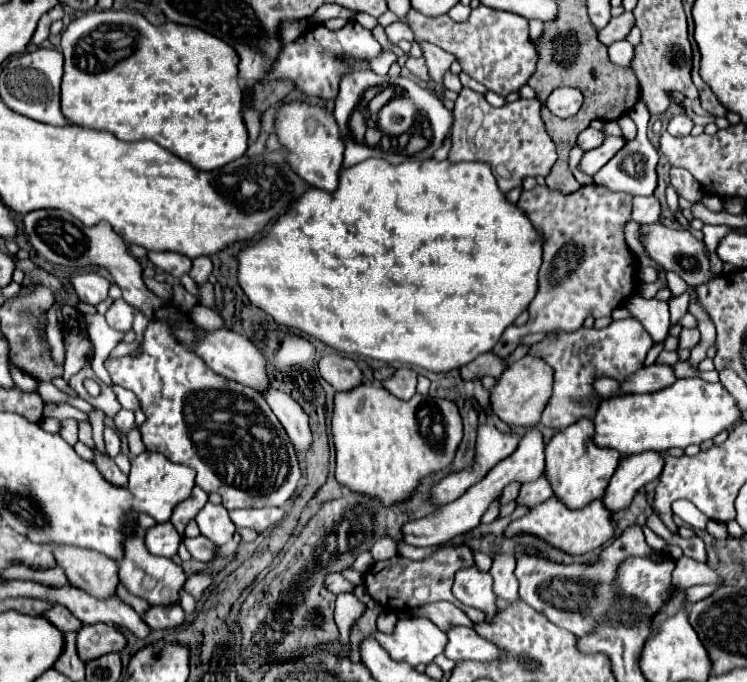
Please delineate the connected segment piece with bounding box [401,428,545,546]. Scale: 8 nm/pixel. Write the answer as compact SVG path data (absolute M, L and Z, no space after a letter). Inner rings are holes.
M529 428L521 436L521 442L519 442L517 450L509 458L505 458L497 466L493 466L489 470L489 474L481 482L473 484L461 498L441 506L437 512L425 516L425 518L411 520L411 522L403 524L403 528L401 528L403 538L401 540L405 544L411 544L411 546L437 546L437 544L443 544L443 542L459 536L459 534L465 534L465 532L469 532L469 530L479 526L481 516L485 514L489 504L501 494L501 490L509 482L513 482L513 480L517 480L521 484L533 482L533 478L539 478L543 474L543 470L545 470L545 442L543 442L543 434L537 428Z

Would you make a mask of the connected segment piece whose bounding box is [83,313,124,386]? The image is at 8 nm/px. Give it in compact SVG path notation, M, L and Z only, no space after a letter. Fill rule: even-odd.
M83 314L87 324L90 340L94 346L93 370L101 382L113 386L109 372L105 370L104 362L111 351L122 341L124 333L111 329L104 315Z

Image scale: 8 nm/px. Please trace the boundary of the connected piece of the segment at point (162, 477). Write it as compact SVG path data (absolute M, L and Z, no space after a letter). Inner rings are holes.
M143 452L135 458L131 458L131 472L129 472L129 492L133 494L133 510L149 514L157 522L167 522L173 514L173 508L187 500L191 496L191 490L195 486L195 474L187 466L173 464L161 454Z

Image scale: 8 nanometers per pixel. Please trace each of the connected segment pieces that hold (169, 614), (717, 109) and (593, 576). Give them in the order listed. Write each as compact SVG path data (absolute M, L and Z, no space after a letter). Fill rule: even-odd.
M157 604L149 606L149 610L143 614L143 620L153 630L173 628L179 626L185 620L185 612L181 604Z
M693 58L691 78L693 78L693 84L695 84L695 86L697 86L697 90L699 90L701 106L710 114L713 114L715 118L717 118L717 116L725 116L725 114L727 114L727 110L719 104L717 96L713 94L713 90L711 90L711 88L701 80L701 76L699 76L699 60L697 60L697 58Z
M629 526L611 546L607 546L595 564L557 564L545 558L519 556L515 576L519 580L519 598L545 614L553 624L585 634L593 628L593 620L603 618L613 608L617 598L613 590L613 578L617 562L627 556L655 556L655 550L645 542L643 530L639 526Z

